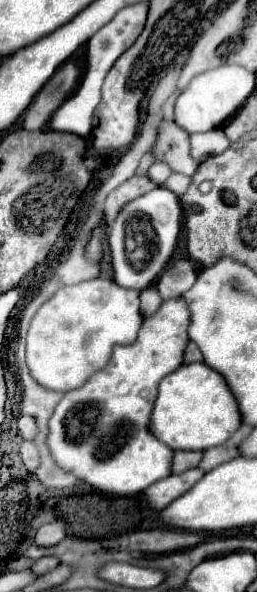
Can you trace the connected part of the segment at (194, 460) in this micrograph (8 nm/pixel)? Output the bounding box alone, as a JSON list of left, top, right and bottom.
[173,451,203,473]

